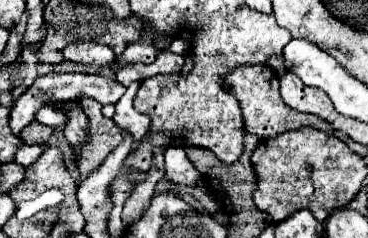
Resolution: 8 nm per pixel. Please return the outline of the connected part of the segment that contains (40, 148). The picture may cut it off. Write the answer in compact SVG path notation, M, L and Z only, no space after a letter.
M22 145L16 153L16 163L28 167L40 157L40 153L44 153L44 145Z

